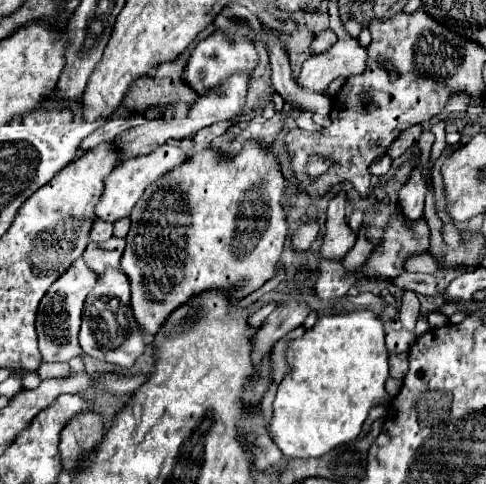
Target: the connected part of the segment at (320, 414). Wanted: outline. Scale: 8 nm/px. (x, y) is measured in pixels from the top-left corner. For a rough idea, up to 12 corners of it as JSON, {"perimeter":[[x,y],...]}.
{"perimeter":[[322,316],[288,344],[270,436],[322,456],[388,405],[384,322]]}

